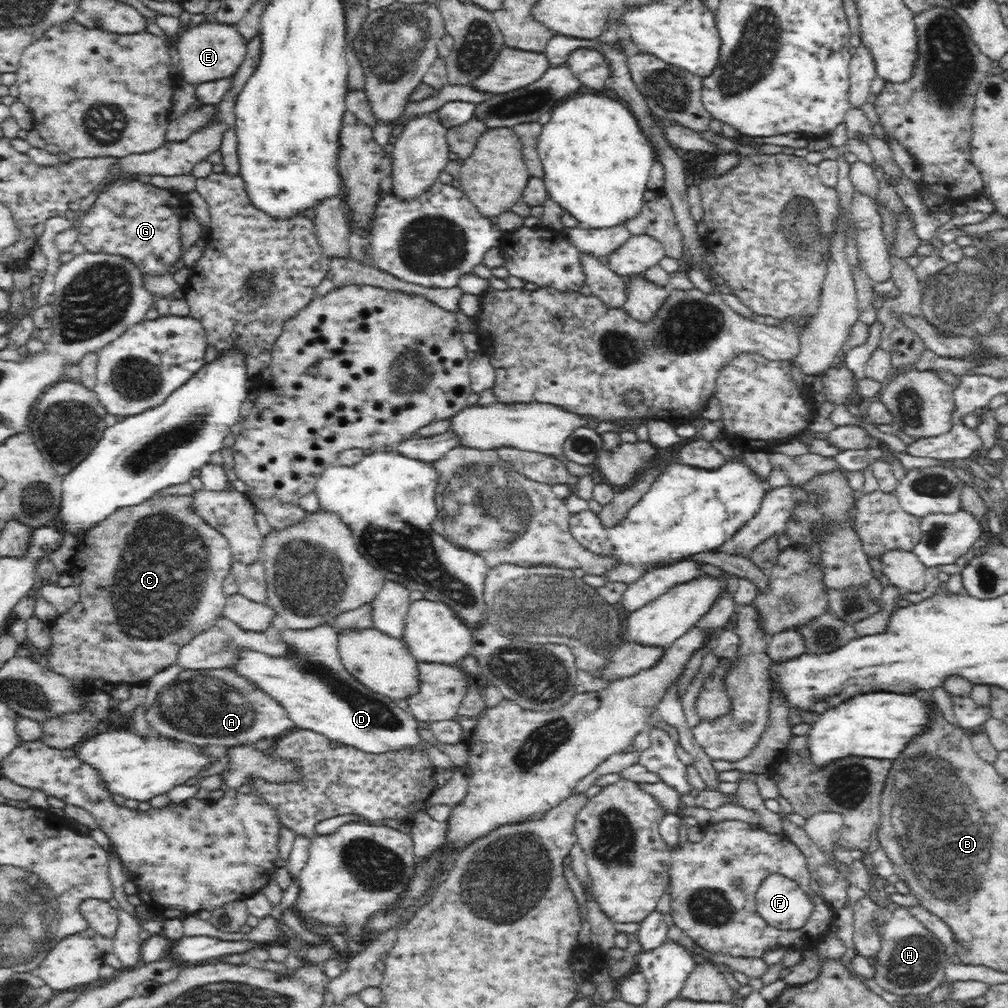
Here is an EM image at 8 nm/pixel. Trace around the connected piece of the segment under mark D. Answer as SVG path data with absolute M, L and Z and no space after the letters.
M330 622L307 629L287 628L278 632L279 641L287 648L285 655L272 656L264 651L242 647L234 652L235 662L227 667L235 675L253 684L259 691L275 700L287 712L294 729L314 731L340 745L358 748L372 754L390 752L391 749L424 749L423 740L418 733L418 720L408 710L398 707L394 699L370 690L355 679L342 664L337 631Z

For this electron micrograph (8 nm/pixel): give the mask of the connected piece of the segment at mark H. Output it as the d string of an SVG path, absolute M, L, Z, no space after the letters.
M898 906L889 913L881 937L878 959L873 961L874 980L878 986L898 996L920 996L932 992L943 981L948 964L946 945L928 930L922 921L909 909Z

